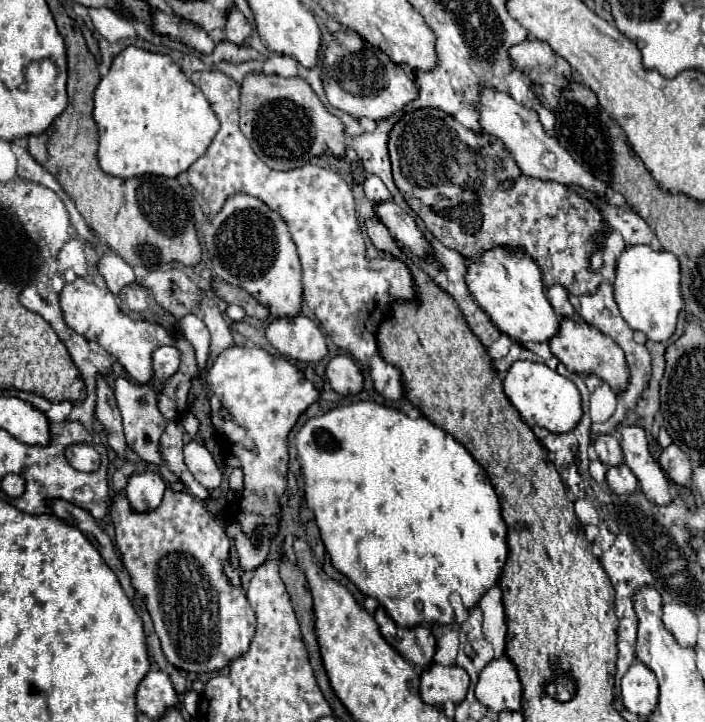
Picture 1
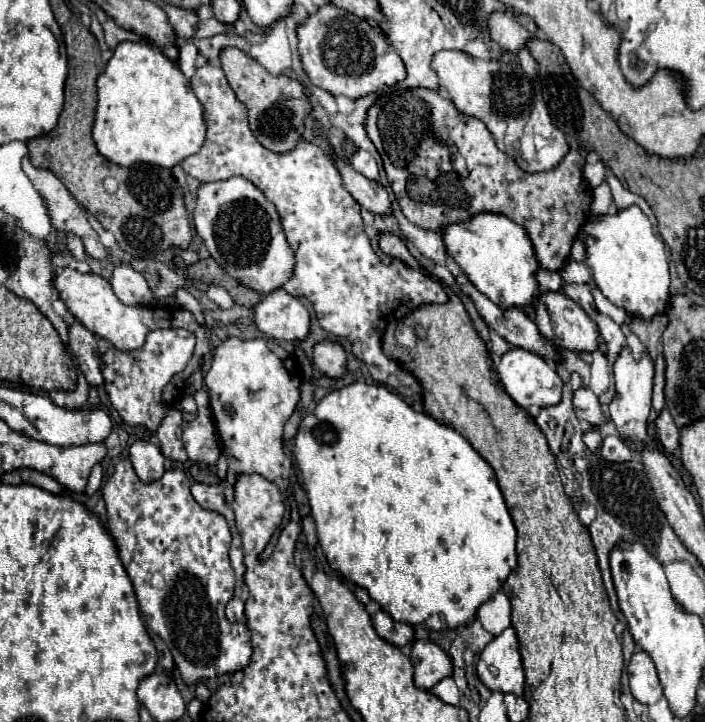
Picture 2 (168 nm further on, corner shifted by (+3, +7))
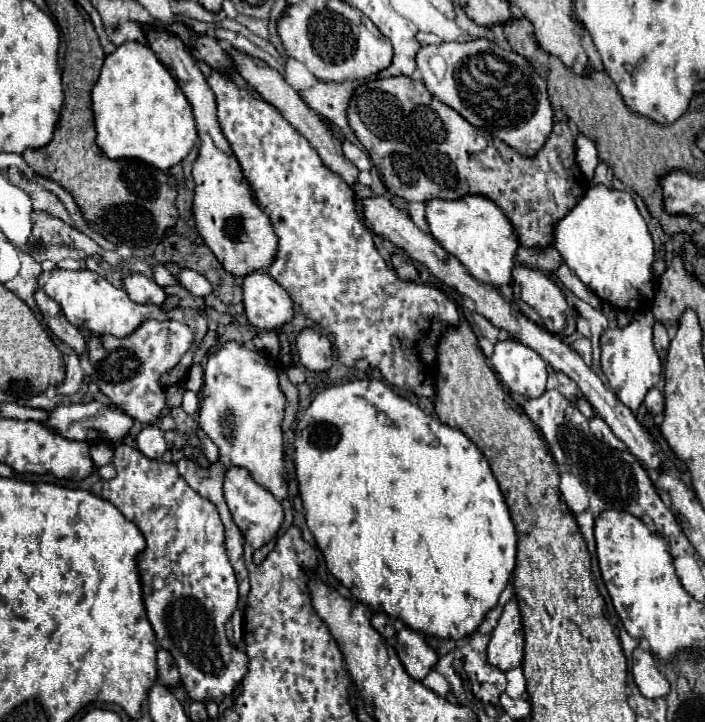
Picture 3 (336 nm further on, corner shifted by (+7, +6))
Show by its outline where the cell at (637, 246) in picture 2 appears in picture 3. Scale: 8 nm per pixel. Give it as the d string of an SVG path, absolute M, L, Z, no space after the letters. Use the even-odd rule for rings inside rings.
M590 185L580 201L556 223L554 227L554 241L552 245L560 251L562 261L574 271L574 275L594 291L602 301L612 303L620 309L630 311L648 311L654 299L654 241L648 233L646 221L640 215L634 199L626 191L616 191L604 185Z

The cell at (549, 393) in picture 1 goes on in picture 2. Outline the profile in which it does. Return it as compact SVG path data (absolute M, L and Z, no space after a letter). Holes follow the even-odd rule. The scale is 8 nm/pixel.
M512 348L502 356L502 362L498 364L498 378L504 386L504 390L512 396L512 400L522 406L522 408L530 408L530 406L538 406L538 408L548 408L552 404L560 402L562 396L562 378L558 376L556 370L552 370L542 356L528 352L524 348Z

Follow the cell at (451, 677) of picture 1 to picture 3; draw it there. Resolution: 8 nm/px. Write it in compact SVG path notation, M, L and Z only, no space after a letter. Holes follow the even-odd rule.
M408 627L396 633L394 647L408 675L414 677L416 681L422 681L438 661L438 655L434 653L434 649L414 629L408 629Z

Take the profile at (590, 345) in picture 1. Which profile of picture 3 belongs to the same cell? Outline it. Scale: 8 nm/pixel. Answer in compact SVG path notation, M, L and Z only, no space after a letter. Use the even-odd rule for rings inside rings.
M516 263L512 281L520 285L520 299L536 309L550 333L562 333L568 317L568 303L560 287L540 269Z

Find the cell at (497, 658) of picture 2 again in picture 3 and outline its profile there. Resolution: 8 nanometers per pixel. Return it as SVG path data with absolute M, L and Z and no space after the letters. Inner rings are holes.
M512 597L502 607L502 615L490 637L488 661L490 665L508 671L522 663L522 655L524 655L524 633L522 633L520 609L516 605L516 599Z

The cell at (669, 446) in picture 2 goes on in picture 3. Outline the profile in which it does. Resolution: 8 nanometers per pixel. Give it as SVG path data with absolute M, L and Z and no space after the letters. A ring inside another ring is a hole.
M652 387L652 389L646 393L646 397L644 397L644 405L646 405L646 409L648 409L650 413L654 413L654 415L662 413L662 411L664 411L664 395L662 395L662 391L660 391L658 387Z

